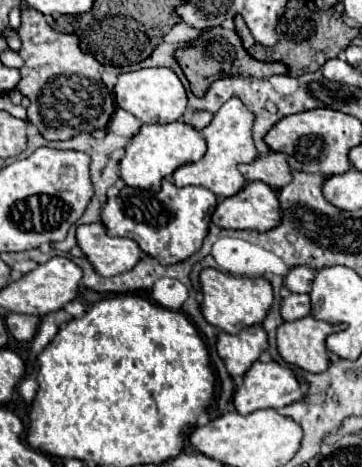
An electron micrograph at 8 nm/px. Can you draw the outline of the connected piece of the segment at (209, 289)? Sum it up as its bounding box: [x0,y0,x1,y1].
[200,269,274,333]

